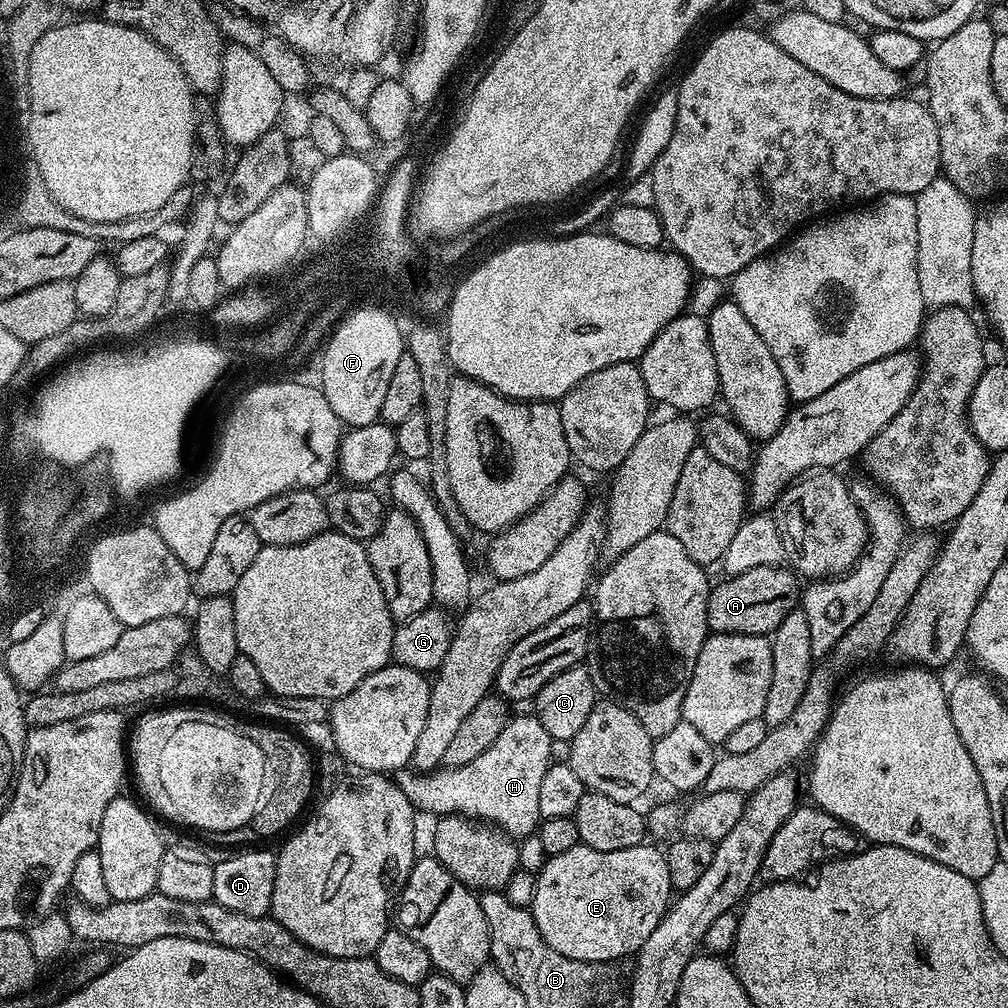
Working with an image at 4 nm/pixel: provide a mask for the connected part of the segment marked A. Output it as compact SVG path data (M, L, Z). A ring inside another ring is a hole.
M754 566L754 570L746 570L746 574L729 576L721 581L708 593L708 626L713 633L771 634L786 614L797 611L802 600L801 581L788 566Z

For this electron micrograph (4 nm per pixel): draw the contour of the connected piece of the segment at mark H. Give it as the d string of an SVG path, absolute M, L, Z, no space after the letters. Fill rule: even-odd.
M534 714L513 715L502 734L498 734L474 762L466 762L466 766L457 768L441 767L435 772L401 775L398 783L413 809L421 813L436 812L437 817L469 816L472 820L491 824L513 838L531 836L542 819L538 797L542 777L553 763L551 742L550 734L546 734L542 722L538 722Z

